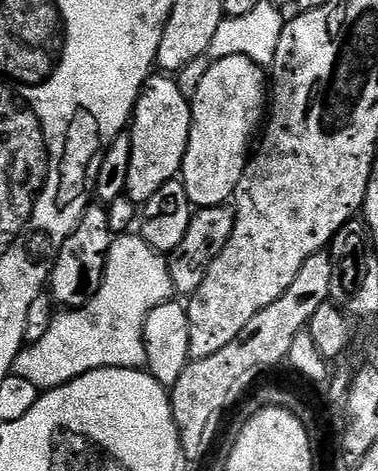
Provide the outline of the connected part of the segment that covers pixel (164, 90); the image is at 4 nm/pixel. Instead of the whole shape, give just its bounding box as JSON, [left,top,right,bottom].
[124,73,192,205]

